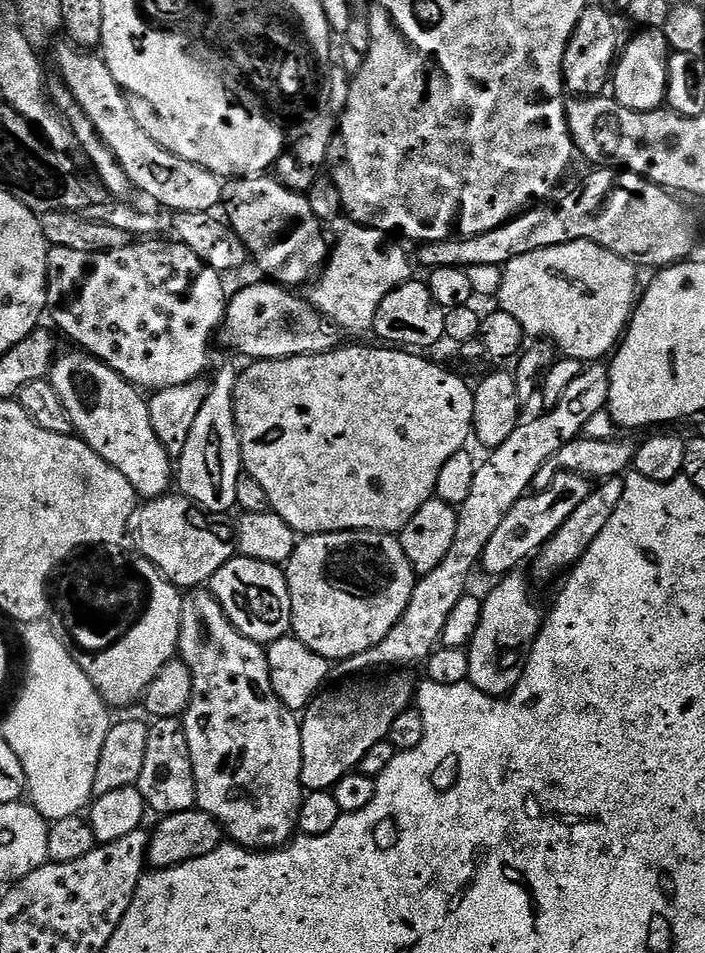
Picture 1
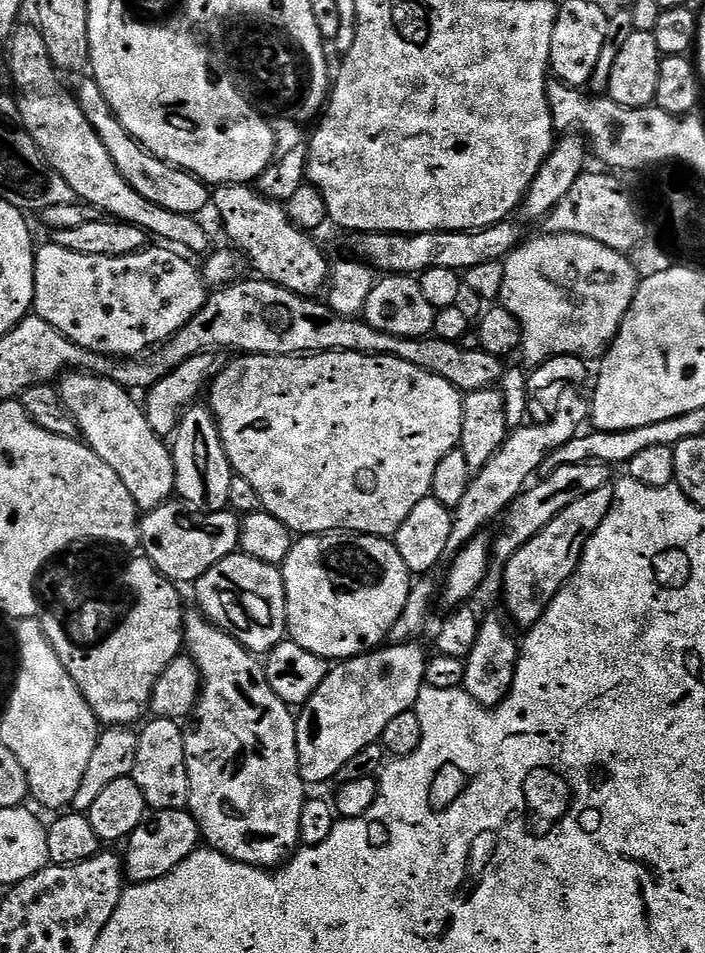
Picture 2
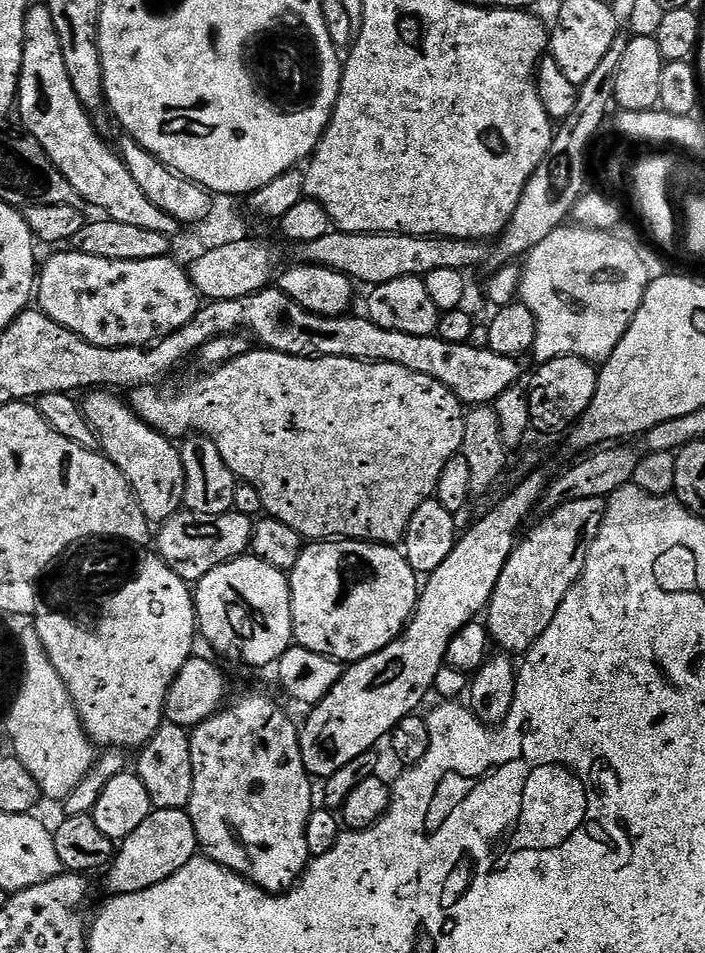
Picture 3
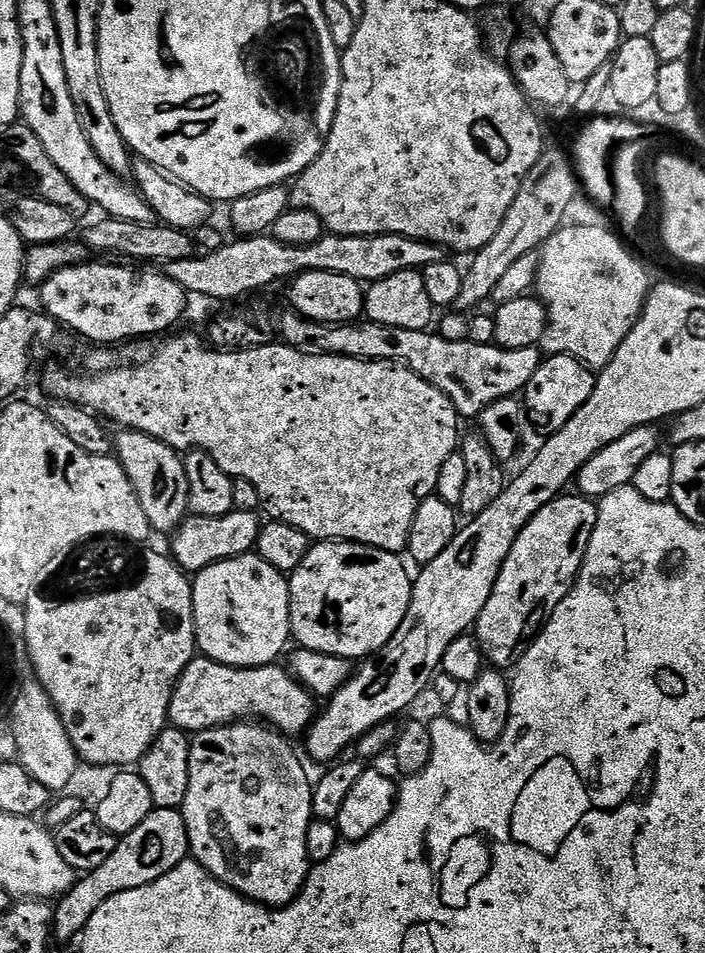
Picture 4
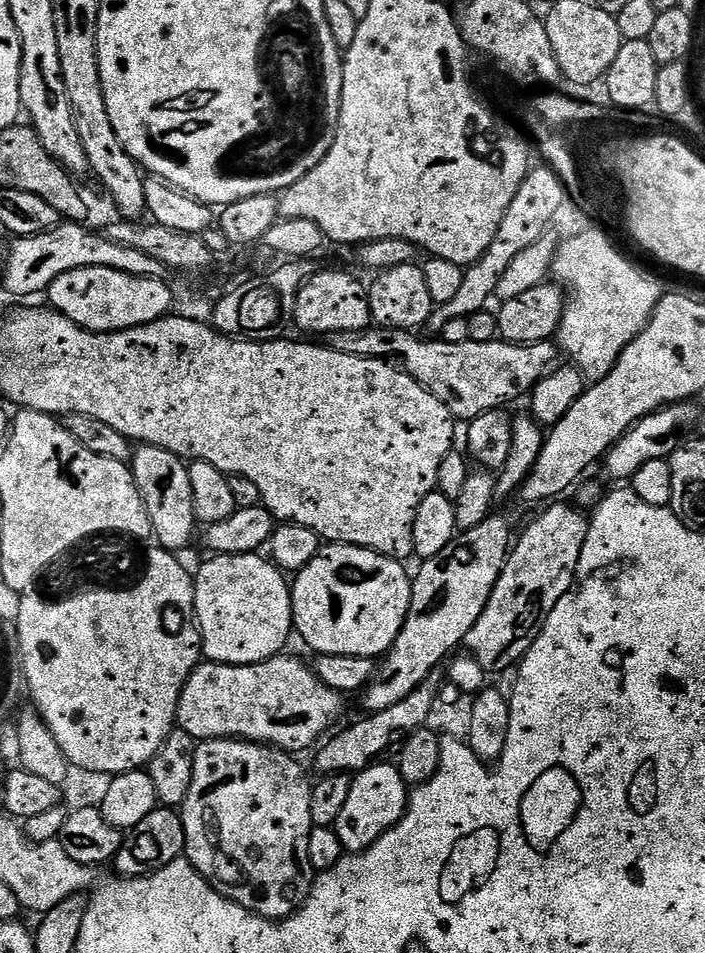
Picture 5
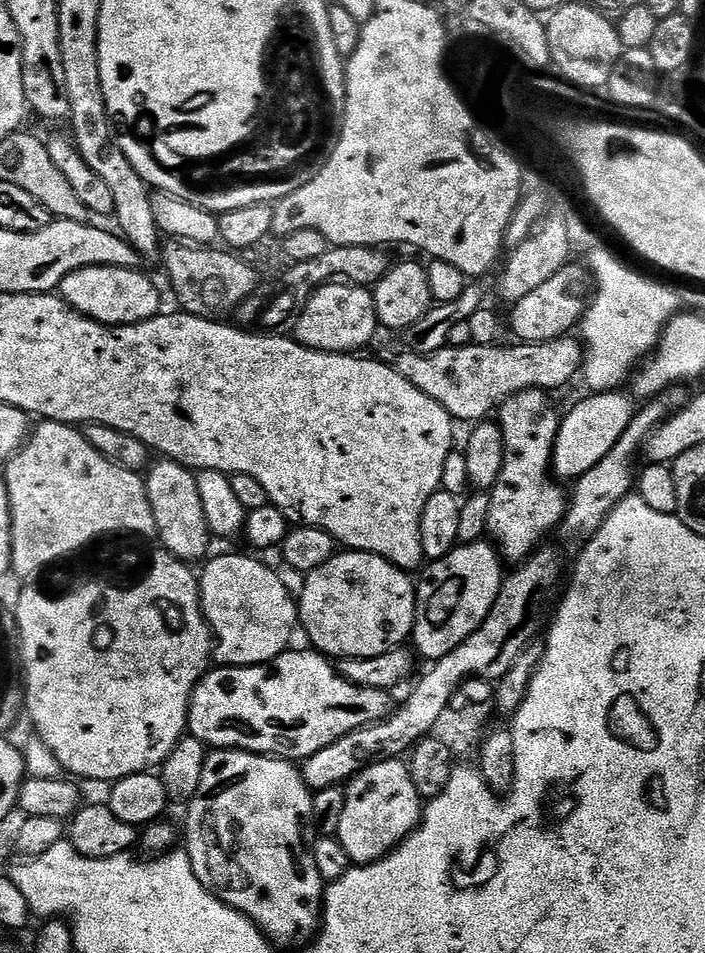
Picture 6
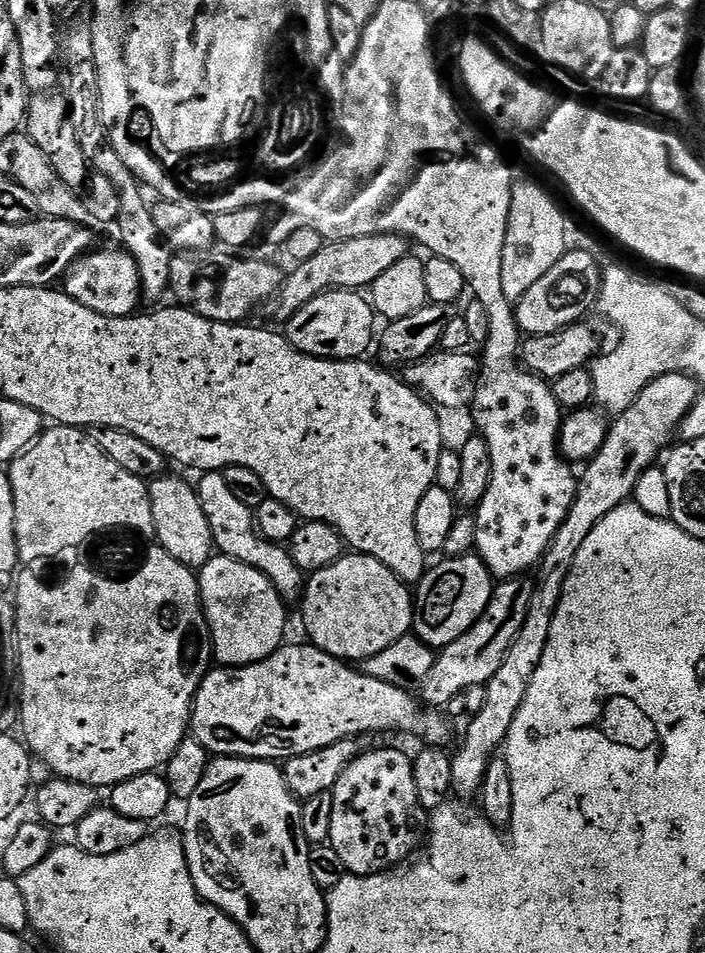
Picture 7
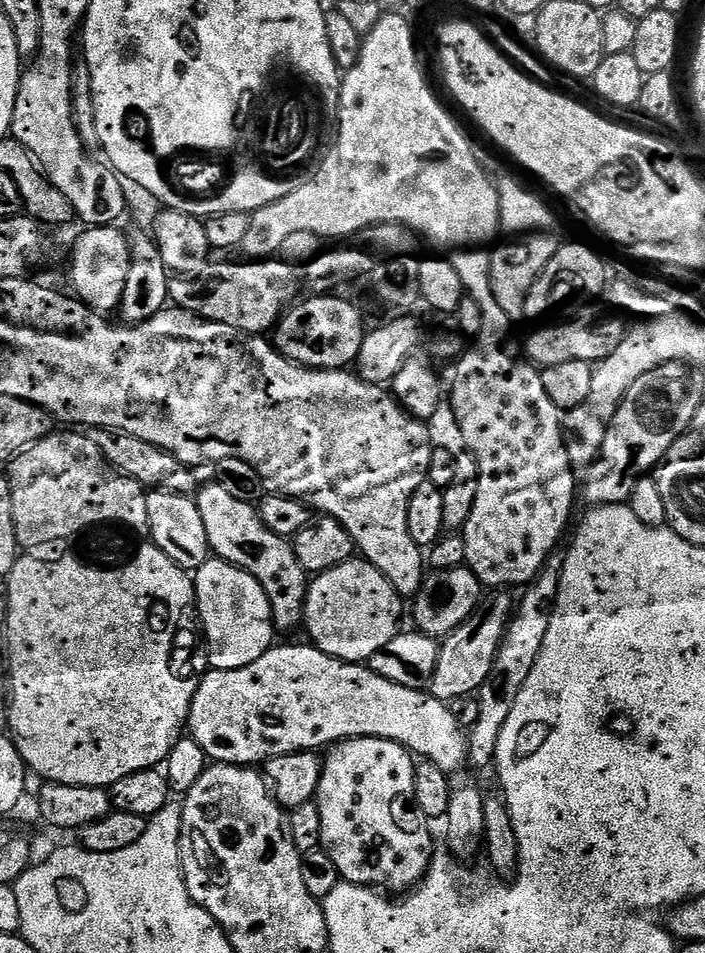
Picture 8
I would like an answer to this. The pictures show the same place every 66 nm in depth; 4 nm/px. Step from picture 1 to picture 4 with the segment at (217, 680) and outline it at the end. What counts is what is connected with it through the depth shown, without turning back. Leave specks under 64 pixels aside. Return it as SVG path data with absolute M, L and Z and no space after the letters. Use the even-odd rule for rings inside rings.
M237 722L228 724L225 728L211 728L205 732L197 732L191 737L190 746L190 790L186 790L186 802L183 814L186 818L188 831L188 851L191 859L197 860L210 875L218 878L222 883L230 886L236 892L241 892L248 900L255 904L264 904L270 909L284 908L299 896L304 884L308 881L310 861L306 850L306 830L310 830L314 813L312 811L313 781L308 781L308 772L300 761L298 753L292 749L293 741L284 733L263 722Z

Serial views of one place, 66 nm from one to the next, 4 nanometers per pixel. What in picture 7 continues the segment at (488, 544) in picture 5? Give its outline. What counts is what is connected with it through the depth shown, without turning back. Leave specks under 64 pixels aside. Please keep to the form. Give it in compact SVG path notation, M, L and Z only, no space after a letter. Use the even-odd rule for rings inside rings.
M475 554L453 556L441 559L441 561L441 564L436 564L433 568L431 565L425 571L420 583L414 588L414 611L412 614L414 635L433 650L442 649L450 642L462 638L462 634L466 634L466 630L470 630L470 626L474 626L474 622L478 622L478 618L482 618L494 587L494 578L489 574L488 567Z

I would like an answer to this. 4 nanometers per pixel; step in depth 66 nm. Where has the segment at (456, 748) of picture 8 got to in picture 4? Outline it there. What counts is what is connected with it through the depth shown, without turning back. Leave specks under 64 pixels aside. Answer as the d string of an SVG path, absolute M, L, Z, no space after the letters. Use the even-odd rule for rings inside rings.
M197 658L186 666L186 670L176 683L176 689L170 702L168 719L171 727L181 728L183 732L195 734L211 728L225 728L237 722L263 722L289 738L307 733L318 715L318 704L308 689L292 675L287 667L280 668L279 663L258 666L257 668L231 668L207 658Z

